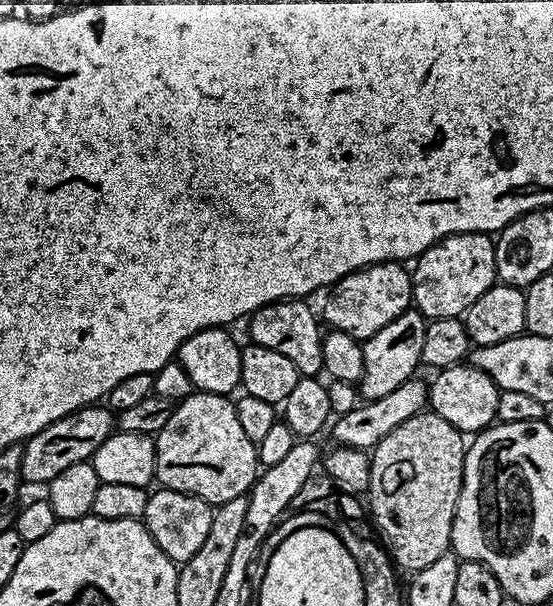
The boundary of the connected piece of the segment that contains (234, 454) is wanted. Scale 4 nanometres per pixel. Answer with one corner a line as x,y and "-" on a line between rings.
193,391
192,395
179,401
170,414
170,422
156,433
156,480
159,487
175,492
185,492
202,498
213,506
230,502
230,498
245,495
255,484
258,475
258,448
246,438
238,423
236,405
228,396
213,392

